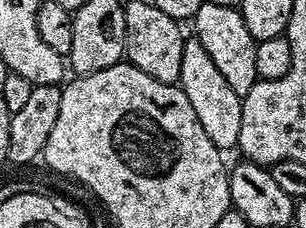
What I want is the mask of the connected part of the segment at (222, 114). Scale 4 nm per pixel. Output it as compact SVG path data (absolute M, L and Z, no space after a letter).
M195 38L186 39L183 46L183 66L179 87L183 90L183 94L187 94L187 102L191 102L191 107L195 109L207 138L211 138L211 142L215 142L215 146L222 150L236 149L239 125L243 122L242 96L231 90L227 78L223 78L223 73L216 68L211 54L207 54L207 50L203 50L203 46Z

